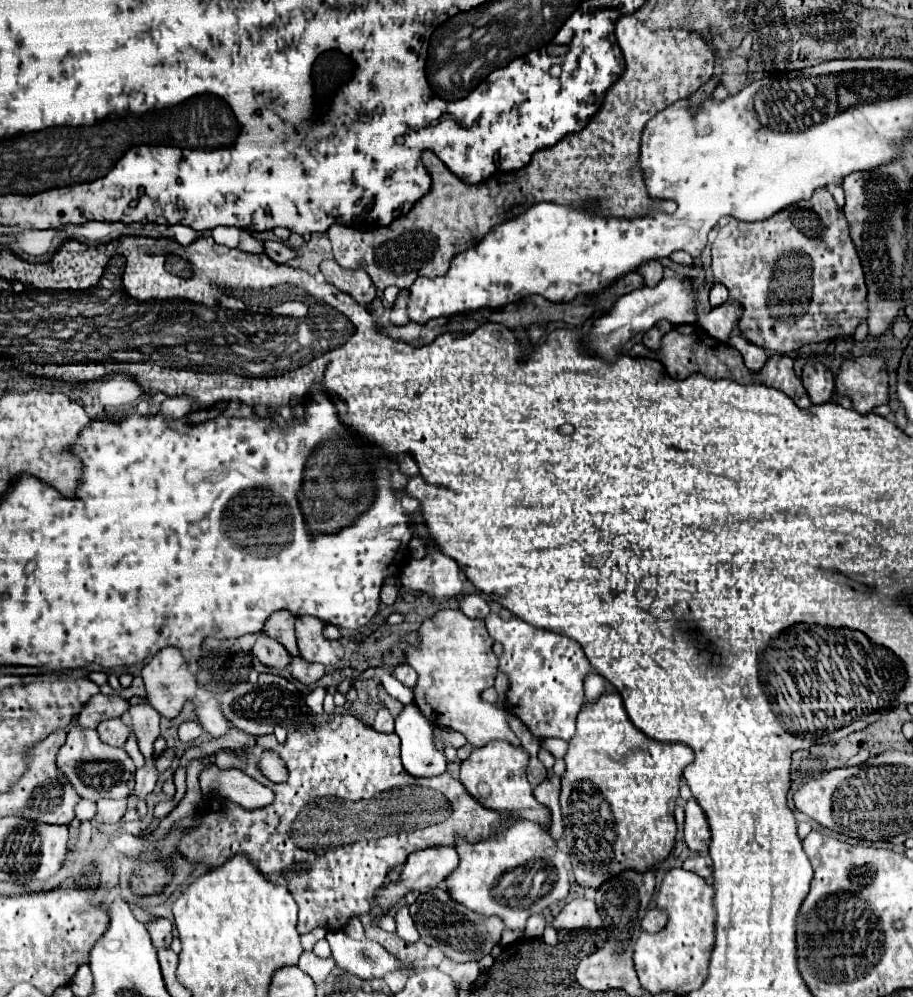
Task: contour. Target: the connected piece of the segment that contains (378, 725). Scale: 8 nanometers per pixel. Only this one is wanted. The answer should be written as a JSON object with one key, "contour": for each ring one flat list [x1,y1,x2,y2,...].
{"contour":[[380,707,376,711,376,719,374,719,372,727,380,733,392,733,394,732,394,717,389,713,388,709]]}

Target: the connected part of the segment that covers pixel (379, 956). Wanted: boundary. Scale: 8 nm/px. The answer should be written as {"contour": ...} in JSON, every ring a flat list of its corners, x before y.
{"contour":[[328,931,326,939,332,947,332,957,336,959,336,965,344,969,346,973,356,975,364,981,384,977,386,973,402,969,402,967,418,969,416,965,400,963,382,945,368,941,368,939,354,941,342,931]]}

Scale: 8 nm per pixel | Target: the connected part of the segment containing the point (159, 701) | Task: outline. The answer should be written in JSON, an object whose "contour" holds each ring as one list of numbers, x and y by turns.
{"contour":[[162,649,160,653,156,653,142,669,142,679,146,683,146,697,150,701,150,705,166,719,176,719,182,711,182,705,194,697,196,693,196,681,190,673,190,667,186,665,186,661,182,659,182,653,178,649]]}

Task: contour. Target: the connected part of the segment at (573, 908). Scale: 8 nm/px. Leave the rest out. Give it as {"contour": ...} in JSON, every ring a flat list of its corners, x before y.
{"contour":[[574,899,564,905,560,915,554,919,554,927,560,929,596,929,600,927,602,919,592,899]]}

